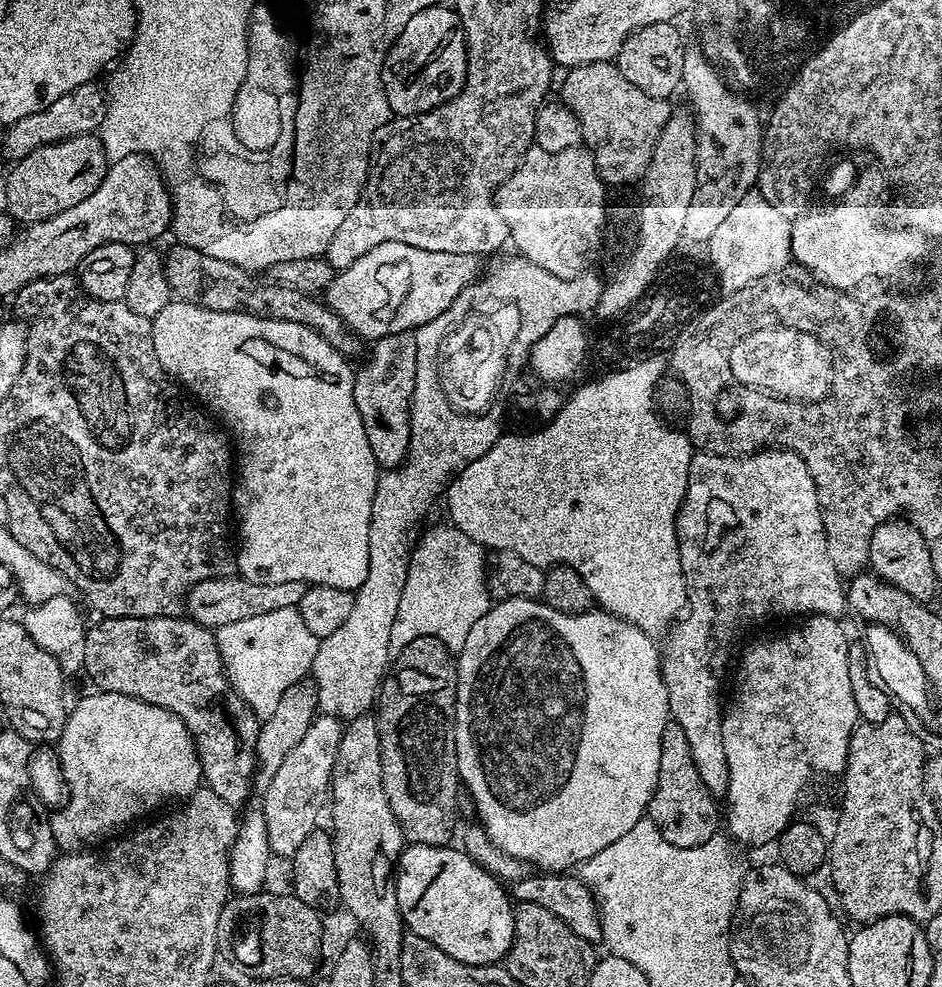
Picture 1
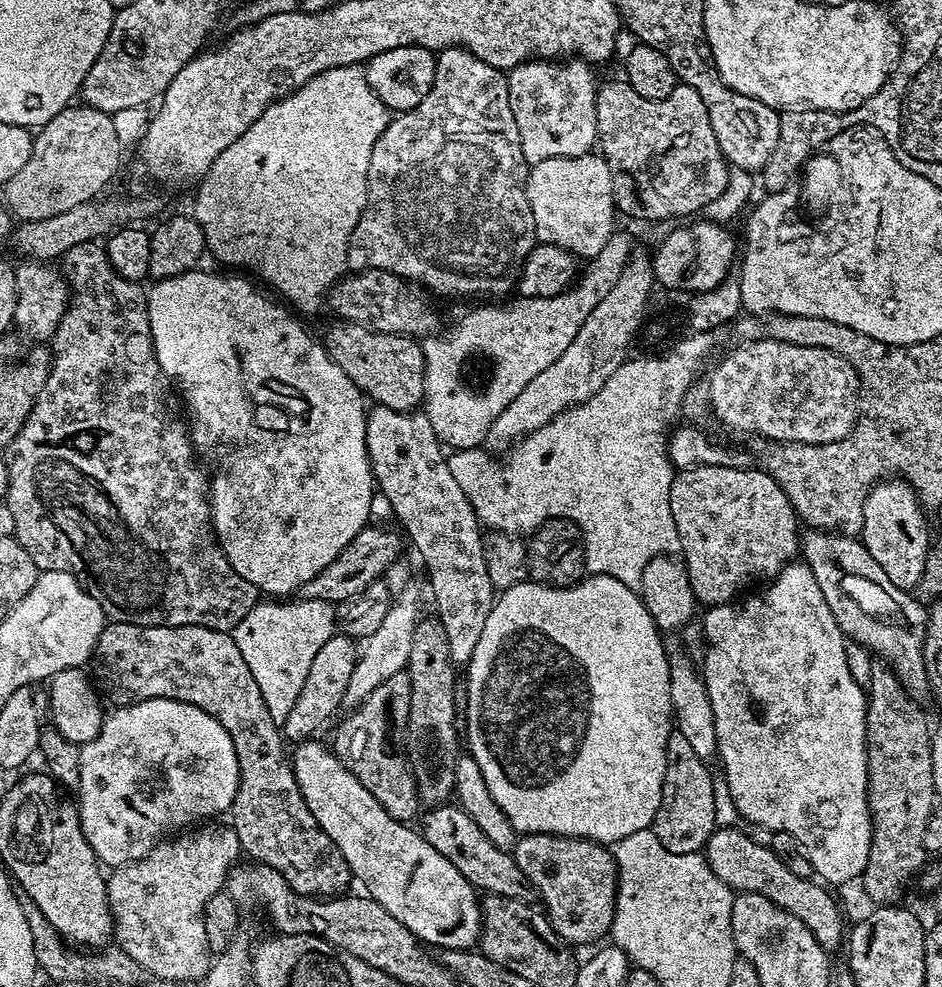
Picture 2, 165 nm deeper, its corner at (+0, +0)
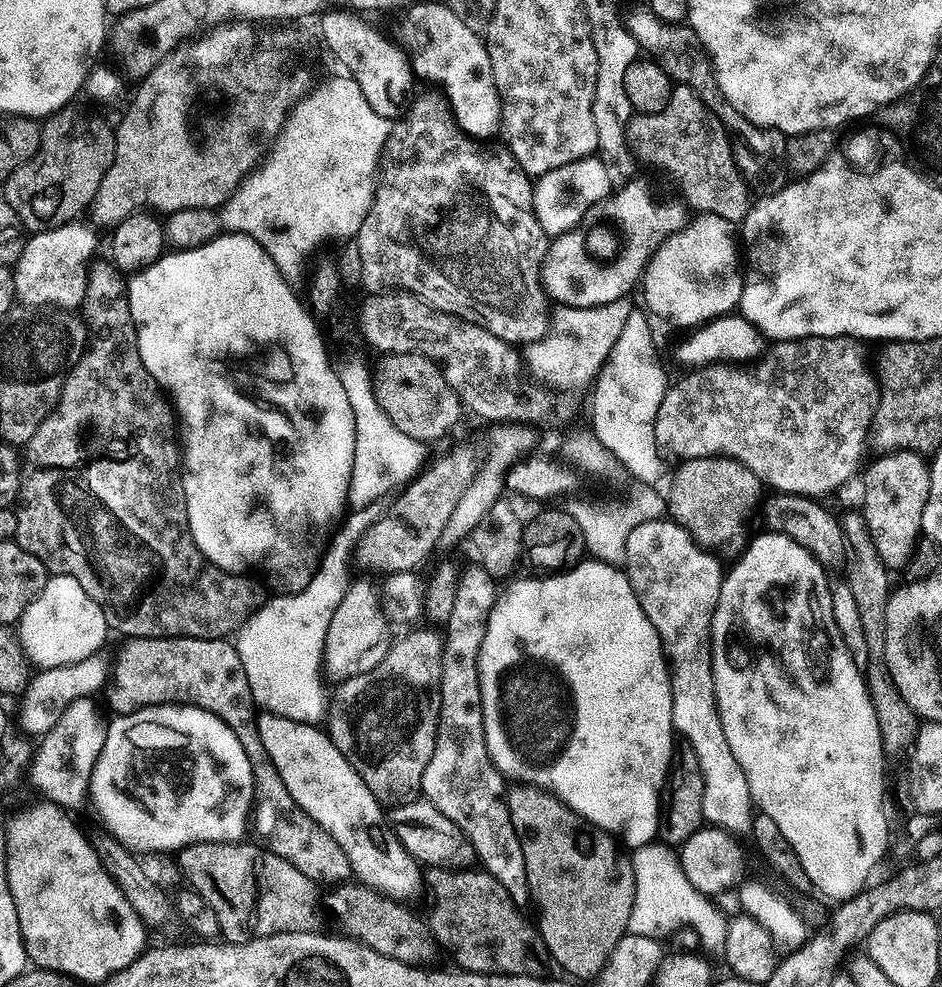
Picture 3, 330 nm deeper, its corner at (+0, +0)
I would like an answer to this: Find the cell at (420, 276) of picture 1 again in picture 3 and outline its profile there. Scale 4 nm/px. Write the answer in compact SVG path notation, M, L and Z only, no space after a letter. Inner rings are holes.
M636 174L632 179L626 182L624 185L617 187L615 190L608 193L605 200L600 200L596 204L592 205L588 215L585 216L583 224L580 228L572 228L569 232L564 232L560 236L555 237L548 245L548 253L544 259L544 271L542 273L544 278L544 288L548 291L549 297L557 305L564 305L566 307L598 307L603 304L612 303L615 300L622 299L629 295L631 288L634 289L641 283L641 277L644 274L644 269L651 261L652 256L664 242L676 232L683 230L684 226L688 224L690 220L690 208L683 199L680 200L659 200L658 197L652 193L652 188L641 177L642 175Z

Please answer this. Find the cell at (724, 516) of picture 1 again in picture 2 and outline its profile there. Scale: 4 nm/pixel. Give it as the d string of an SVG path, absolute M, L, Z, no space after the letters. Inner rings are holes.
M710 465L694 466L677 471L673 475L672 485L670 486L670 514L674 514L674 526L678 530L678 538L680 539L682 563L688 569L692 593L696 595L697 601L704 606L733 603L741 595L739 592L743 588L748 588L751 584L761 583L760 585L763 585L765 582L771 582L787 564L793 563L802 552L802 524L797 519L796 512L790 501L787 500L783 489L777 484L776 476L769 475L759 467L758 469L752 468L752 466L731 468L730 466Z

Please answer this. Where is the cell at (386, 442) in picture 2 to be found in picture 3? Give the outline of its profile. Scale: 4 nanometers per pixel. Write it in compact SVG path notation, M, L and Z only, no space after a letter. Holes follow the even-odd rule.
M471 566L464 568L457 593L454 610L446 621L446 639L442 658L442 678L440 679L440 721L434 742L434 754L426 765L426 774L422 774L420 791L423 799L428 800L460 831L476 852L476 860L483 871L489 872L506 890L506 894L517 906L527 905L530 900L526 862L522 858L522 846L514 834L510 822L508 801L506 799L506 777L494 766L490 750L486 750L486 730L482 722L482 686L480 685L480 647L482 638L486 638L488 615L498 595L497 581L484 568Z

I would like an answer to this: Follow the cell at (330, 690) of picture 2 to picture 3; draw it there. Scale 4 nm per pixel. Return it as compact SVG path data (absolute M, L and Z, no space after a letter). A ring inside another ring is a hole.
M353 579L342 602L338 602L338 610L334 610L334 618L330 618L330 630L326 630L323 665L327 675L349 680L351 676L374 670L374 666L378 666L378 662L386 658L392 645L394 633L391 627L393 625L385 611L377 585L375 588L368 580Z

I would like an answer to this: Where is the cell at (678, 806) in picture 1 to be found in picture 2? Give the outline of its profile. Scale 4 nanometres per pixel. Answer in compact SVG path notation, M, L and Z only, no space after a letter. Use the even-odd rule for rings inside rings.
M673 731L666 746L666 774L662 786L662 798L652 819L652 833L662 842L666 850L674 854L690 854L700 852L718 828L715 824L713 773L709 765L698 754L694 754L690 742L682 738L682 734Z

